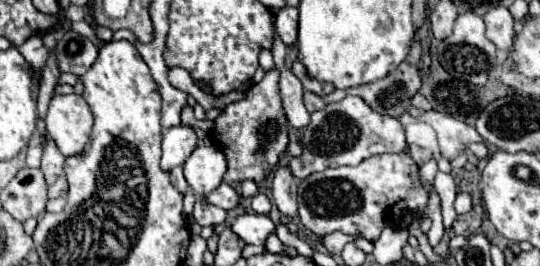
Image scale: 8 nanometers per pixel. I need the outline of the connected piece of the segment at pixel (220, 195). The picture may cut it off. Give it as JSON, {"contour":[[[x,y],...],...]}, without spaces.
{"contour":[[[224,182],[212,194],[204,196],[204,200],[214,204],[214,206],[220,206],[224,210],[234,210],[242,204],[242,194],[236,190],[236,186],[230,186]]]}

